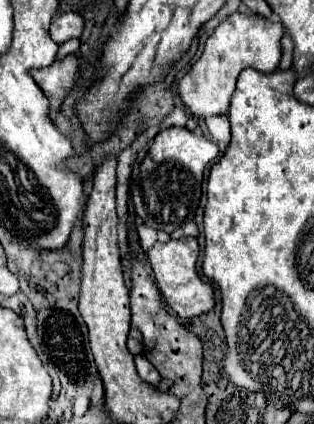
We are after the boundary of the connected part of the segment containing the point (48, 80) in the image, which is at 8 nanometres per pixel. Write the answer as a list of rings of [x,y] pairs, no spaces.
[[[67,55],[65,59],[59,59],[59,61],[55,61],[53,65],[45,67],[45,69],[31,69],[29,71],[31,77],[35,79],[35,83],[41,87],[41,91],[49,99],[53,119],[59,115],[61,103],[65,101],[65,97],[75,87],[77,69],[79,69],[77,57]]]

